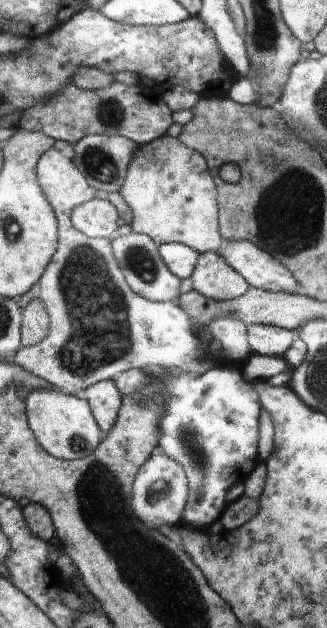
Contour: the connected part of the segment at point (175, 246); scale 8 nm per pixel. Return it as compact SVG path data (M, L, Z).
M181 243L162 244L160 246L160 254L174 276L182 279L193 276L197 260L200 258L200 254L189 248L188 245Z

